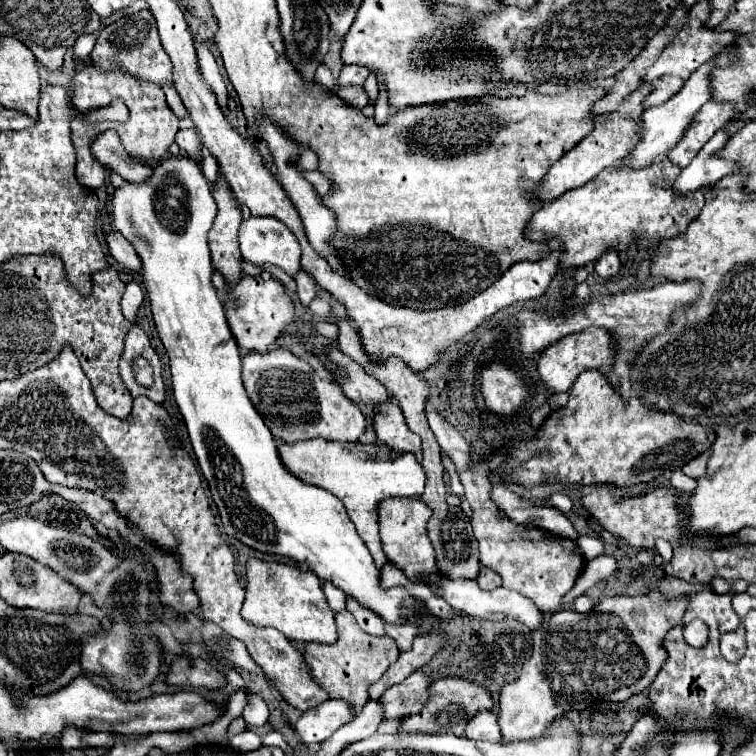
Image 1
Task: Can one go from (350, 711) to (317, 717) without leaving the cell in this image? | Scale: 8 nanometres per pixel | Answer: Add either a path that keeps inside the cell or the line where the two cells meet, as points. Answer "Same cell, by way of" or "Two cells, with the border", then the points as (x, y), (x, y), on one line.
Same cell, by way of (331, 708)

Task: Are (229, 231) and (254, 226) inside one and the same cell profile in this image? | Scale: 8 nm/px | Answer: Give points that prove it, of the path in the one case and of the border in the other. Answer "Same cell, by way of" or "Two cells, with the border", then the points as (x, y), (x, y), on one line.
Two cells, with the border (242, 220), (242, 223), (239, 227), (238, 238), (242, 259)

